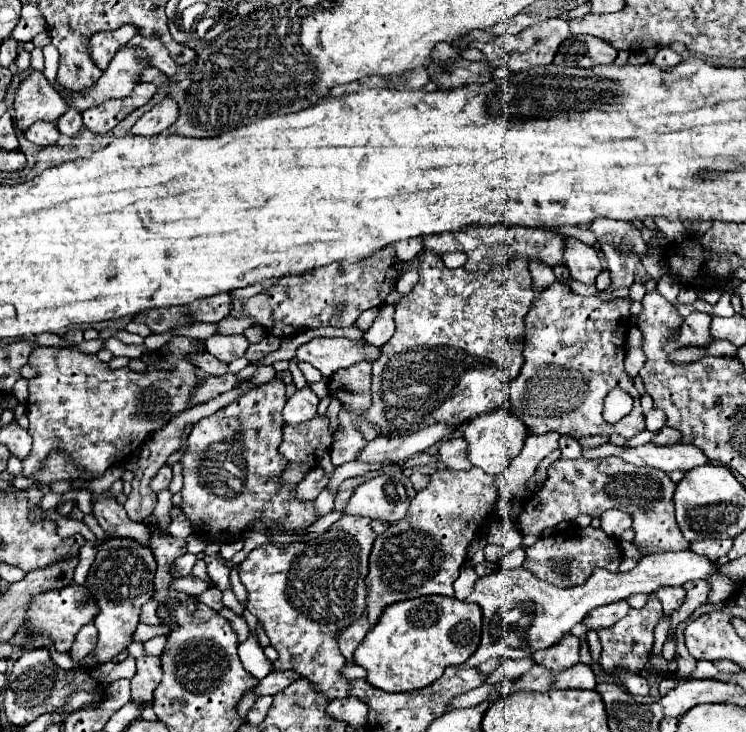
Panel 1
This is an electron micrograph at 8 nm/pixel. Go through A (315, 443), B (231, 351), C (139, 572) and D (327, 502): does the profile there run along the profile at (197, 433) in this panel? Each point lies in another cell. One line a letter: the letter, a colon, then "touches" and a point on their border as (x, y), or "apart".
A: touches (280, 444)
B: apart
C: apart
D: touches (314, 510)

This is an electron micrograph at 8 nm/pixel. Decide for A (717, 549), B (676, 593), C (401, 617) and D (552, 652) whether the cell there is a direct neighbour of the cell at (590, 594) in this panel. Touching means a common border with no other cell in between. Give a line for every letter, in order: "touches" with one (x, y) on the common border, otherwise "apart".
A: touches (703, 554)
B: touches (667, 587)
C: touches (480, 627)
D: touches (551, 645)

